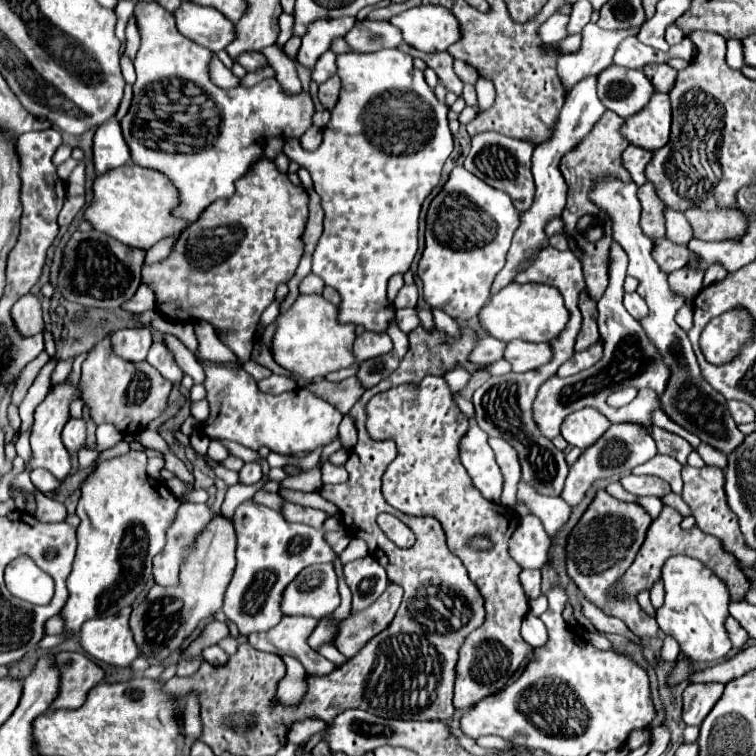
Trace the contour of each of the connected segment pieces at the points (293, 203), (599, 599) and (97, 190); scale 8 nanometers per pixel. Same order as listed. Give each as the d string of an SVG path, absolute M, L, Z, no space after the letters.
M261 157L253 167L237 181L237 191L229 199L217 199L203 215L191 223L175 241L173 251L159 263L143 263L141 279L155 293L157 311L167 321L207 321L217 331L219 339L239 357L241 363L249 361L255 345L255 329L261 313L273 303L275 291L281 283L289 283L303 255L301 233L307 221L307 193L303 187L295 187L287 173L281 173L277 165Z
M601 489L597 491L593 503L589 505L569 539L569 575L577 583L579 591L601 611L621 619L641 639L659 631L657 621L641 609L636 598L607 597L607 589L633 563L637 551L641 549L641 543L645 541L649 523L651 515L639 503L619 501L605 489Z
M127 163L125 167L95 177L93 199L83 217L85 221L91 223L93 229L125 245L147 251L161 237L173 233L179 235L187 227L185 221L171 217L171 209L175 205L177 205L177 191L165 175Z

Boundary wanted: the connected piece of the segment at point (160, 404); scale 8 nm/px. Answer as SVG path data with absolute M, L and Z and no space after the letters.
M109 337L93 347L81 373L81 397L89 407L89 415L97 425L109 423L121 433L139 433L147 423L159 417L167 407L171 383L159 375L147 361L127 363L113 355Z

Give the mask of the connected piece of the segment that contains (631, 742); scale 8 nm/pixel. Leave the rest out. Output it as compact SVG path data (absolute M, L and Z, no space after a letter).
M641 729L641 731L633 731L627 739L627 747L629 749L637 749L637 747L643 747L645 743L649 741L649 731L647 729Z

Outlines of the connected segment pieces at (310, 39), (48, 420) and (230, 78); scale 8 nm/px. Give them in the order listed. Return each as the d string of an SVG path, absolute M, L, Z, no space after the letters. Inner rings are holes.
M337 17L337 19L317 19L309 23L307 33L303 35L301 49L297 59L301 65L313 69L315 61L329 49L333 37L343 37L355 25L355 17Z
M61 383L55 385L49 395L45 397L45 401L35 409L35 423L33 423L33 431L31 431L31 459L25 463L27 471L35 471L35 469L47 469L49 473L53 473L53 477L57 477L59 483L63 483L71 471L71 457L67 447L61 441L61 429L69 419L69 403L79 397L79 385L69 385L69 383Z
M213 57L213 63L211 63L211 79L215 85L219 85L223 89L231 89L231 87L239 85L239 79L229 69L225 69L225 65L221 65L221 61L217 57Z

